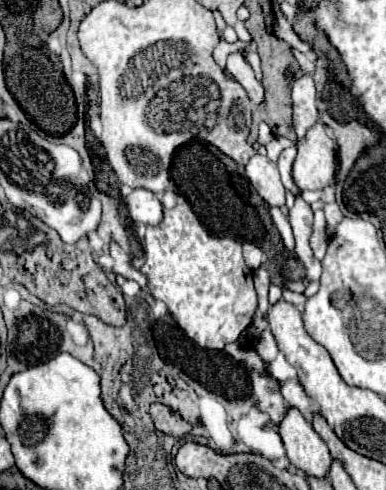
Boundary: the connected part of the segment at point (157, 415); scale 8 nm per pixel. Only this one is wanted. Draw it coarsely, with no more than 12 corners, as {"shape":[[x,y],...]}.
{"shape":[[154,402],[150,416],[156,430],[182,438],[192,430],[178,412]]}

